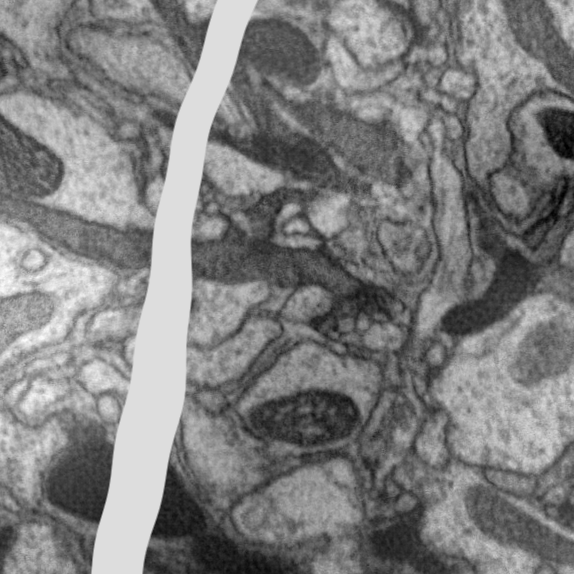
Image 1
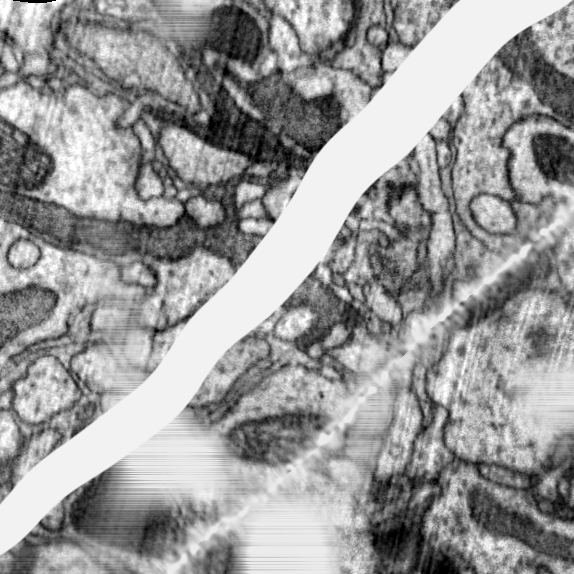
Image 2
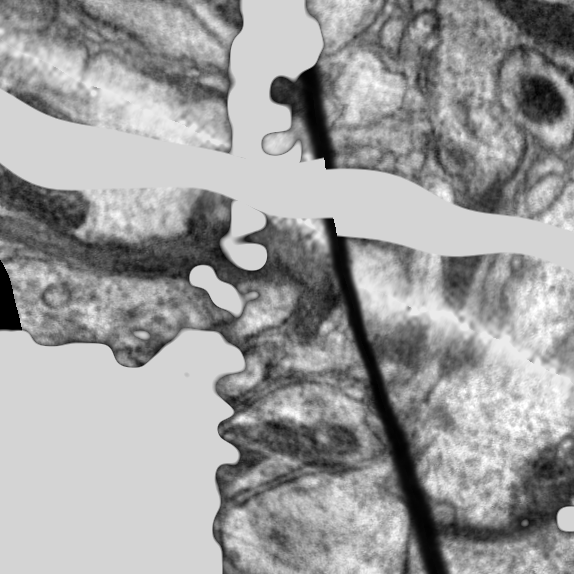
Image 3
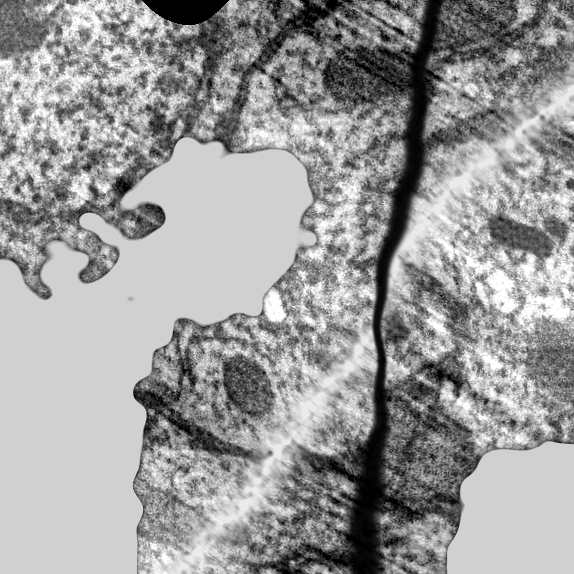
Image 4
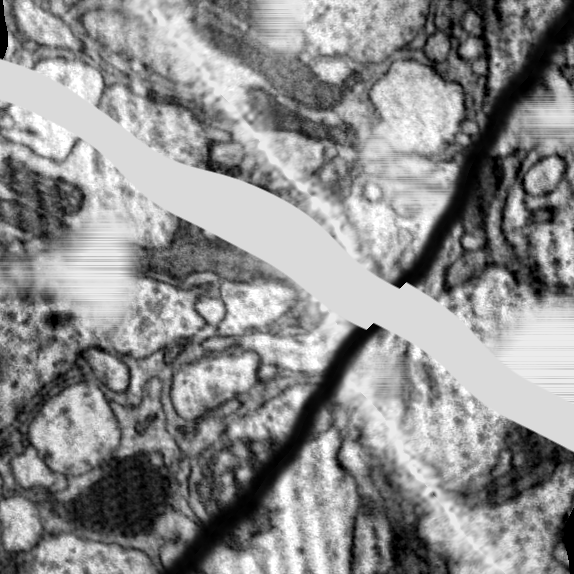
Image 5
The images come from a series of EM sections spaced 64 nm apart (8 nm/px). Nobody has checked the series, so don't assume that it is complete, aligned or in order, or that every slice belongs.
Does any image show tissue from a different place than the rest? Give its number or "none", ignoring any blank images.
4

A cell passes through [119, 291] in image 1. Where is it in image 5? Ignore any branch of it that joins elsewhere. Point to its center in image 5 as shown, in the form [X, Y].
[211, 310]

